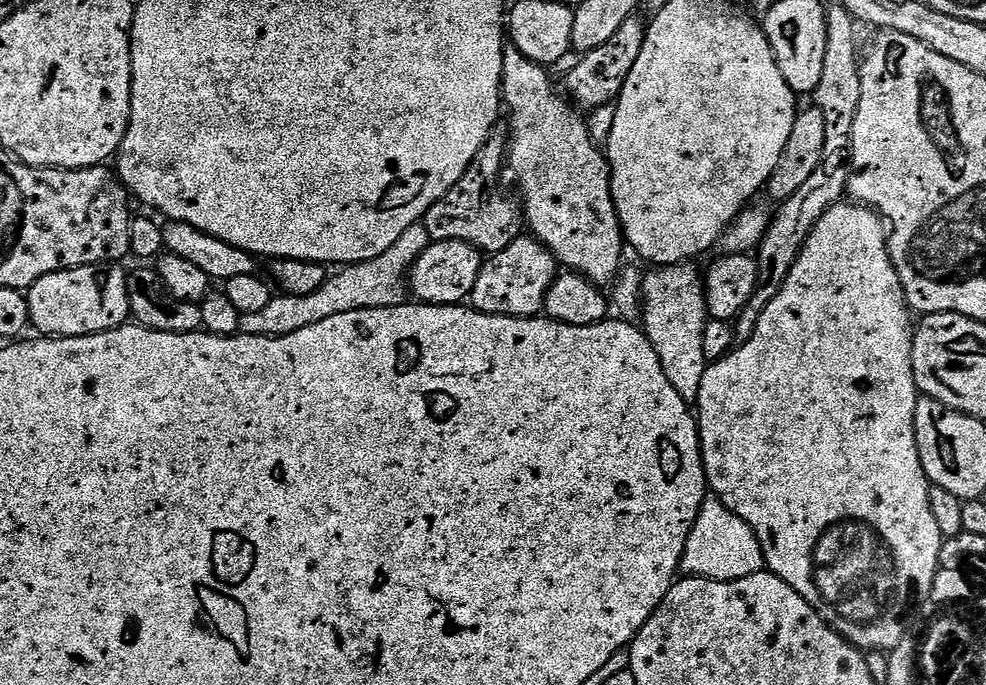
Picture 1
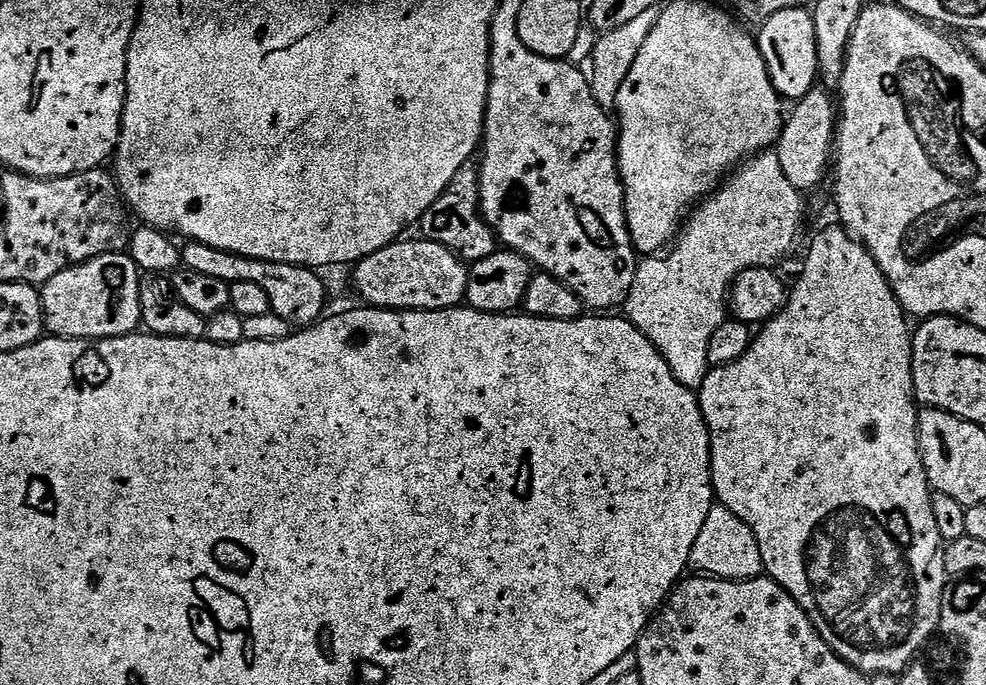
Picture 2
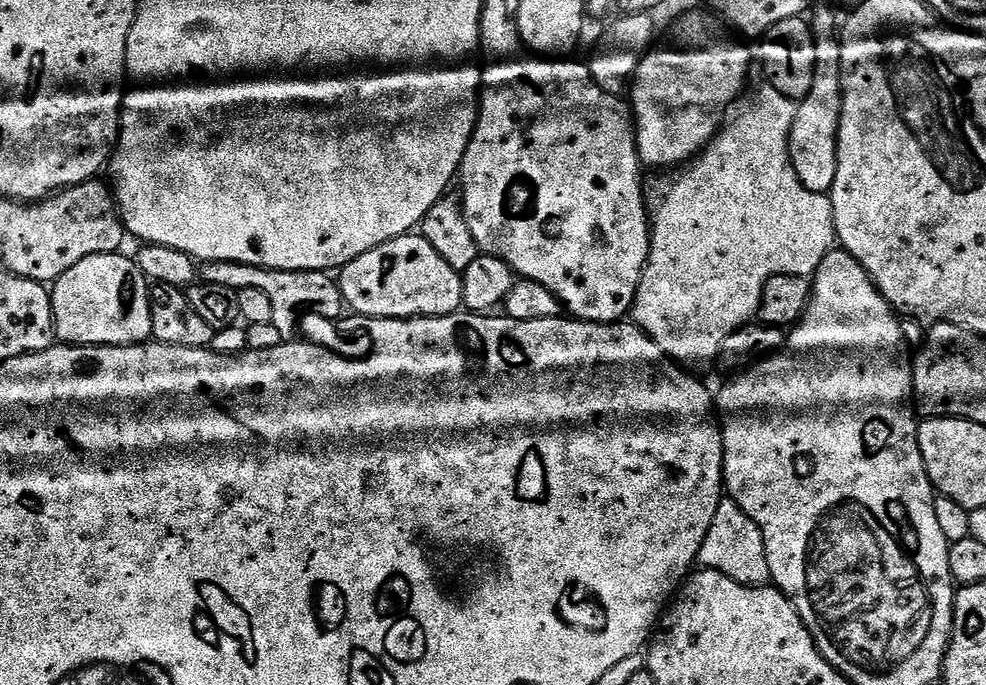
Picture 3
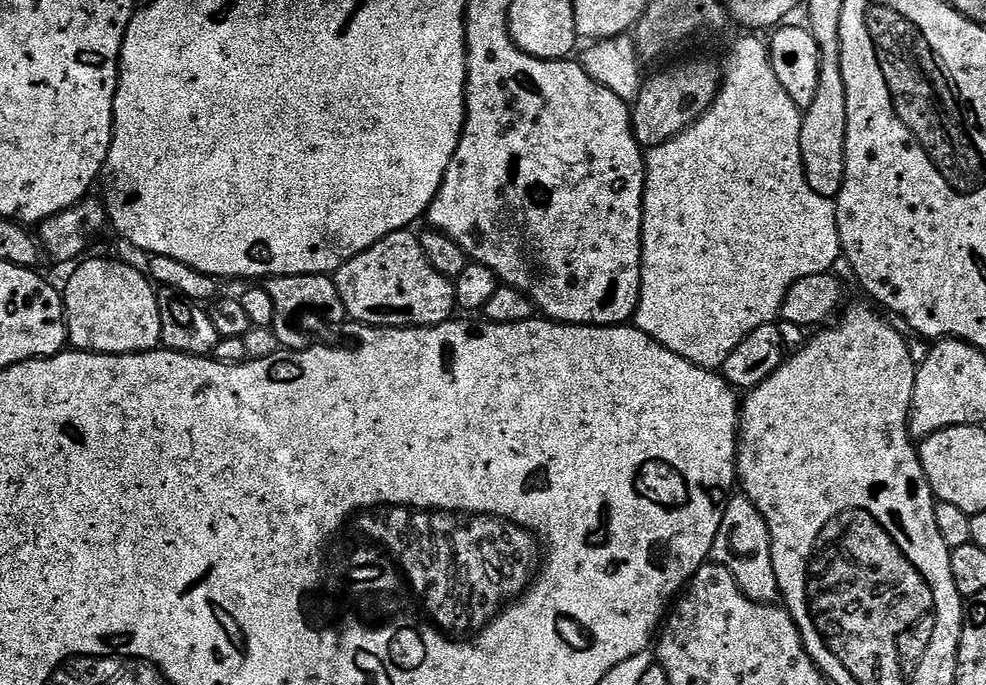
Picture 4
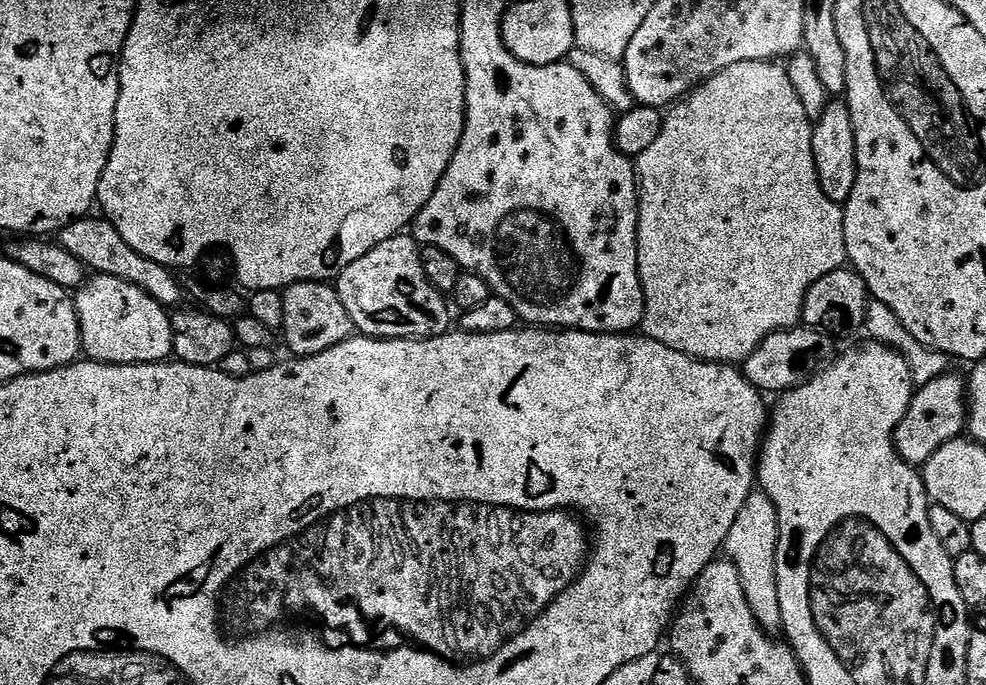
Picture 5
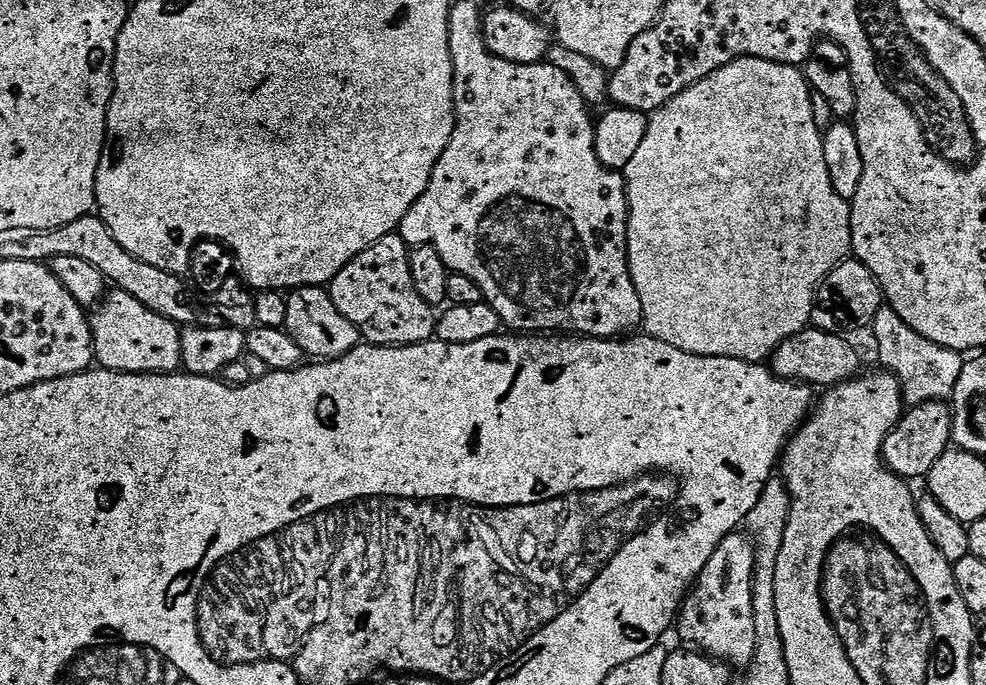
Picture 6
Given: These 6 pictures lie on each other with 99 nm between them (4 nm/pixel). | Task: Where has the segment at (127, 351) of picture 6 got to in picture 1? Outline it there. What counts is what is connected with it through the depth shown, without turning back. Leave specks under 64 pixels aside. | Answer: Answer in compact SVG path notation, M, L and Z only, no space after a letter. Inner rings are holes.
M119 263L91 264L74 270L62 270L54 274L46 274L38 278L31 288L27 289L28 319L31 327L37 328L44 338L62 336L89 336L106 330L121 328L130 320L130 298L128 297L128 272L120 269Z

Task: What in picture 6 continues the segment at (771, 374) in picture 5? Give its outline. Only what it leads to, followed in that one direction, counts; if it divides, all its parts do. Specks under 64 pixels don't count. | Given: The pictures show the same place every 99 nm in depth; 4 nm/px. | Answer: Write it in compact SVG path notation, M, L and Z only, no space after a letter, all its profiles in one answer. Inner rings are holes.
M818 326L803 328L794 338L786 338L770 357L772 373L784 380L795 380L809 386L824 384L823 386L835 386L846 380L853 380L861 375L860 356L856 348L847 340L847 335L839 331L824 332Z

